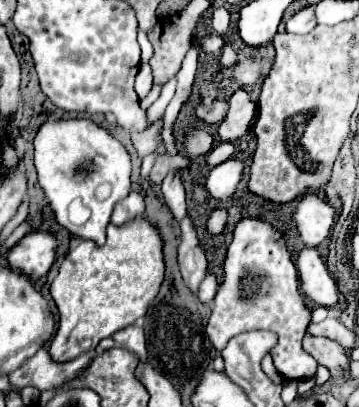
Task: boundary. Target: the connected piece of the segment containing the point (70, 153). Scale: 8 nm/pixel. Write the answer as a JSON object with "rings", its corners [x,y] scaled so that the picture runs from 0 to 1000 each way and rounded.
{"rings":[[[240,290],[128,300],[106,319],[95,359],[106,447],[123,462],[139,511],[150,516],[156,545],[195,575],[290,600],[306,526],[362,472],[368,403],[351,364],[290,314]]]}

